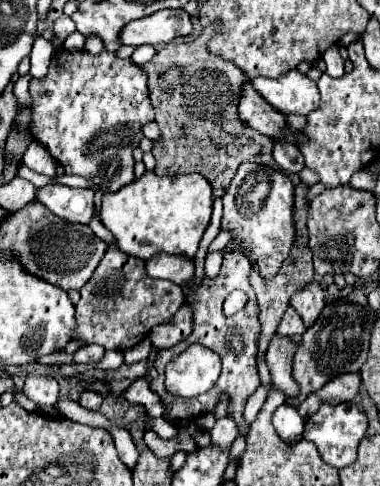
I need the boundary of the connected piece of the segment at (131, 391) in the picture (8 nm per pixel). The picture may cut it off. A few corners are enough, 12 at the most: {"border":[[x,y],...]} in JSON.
{"border":[[138,378],[126,390],[126,398],[142,404],[150,416],[164,414],[164,404],[148,388],[144,378]]}

